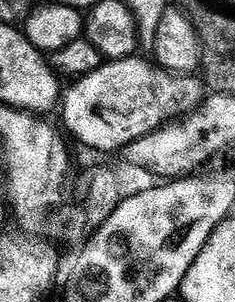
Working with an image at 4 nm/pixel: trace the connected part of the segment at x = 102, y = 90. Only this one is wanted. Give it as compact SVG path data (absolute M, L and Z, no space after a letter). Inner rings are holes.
M138 57L108 61L96 71L77 78L72 88L62 95L62 123L76 139L81 139L88 147L96 151L116 151L128 147L137 139L153 132L156 115L176 115L192 99L192 87L184 77L170 77L168 72L150 67L150 70ZM72 111L88 111L88 115L96 115L96 123L88 123L88 127L76 127L76 119L72 119Z

